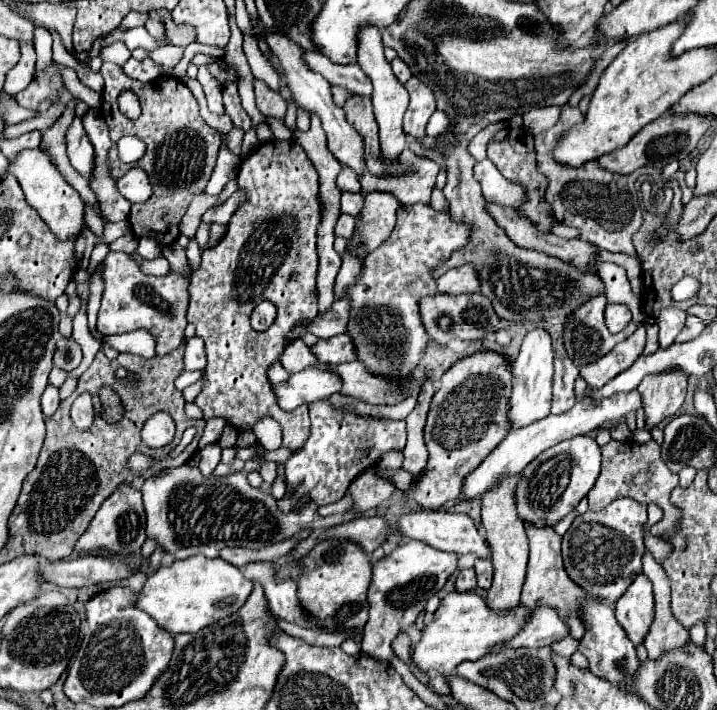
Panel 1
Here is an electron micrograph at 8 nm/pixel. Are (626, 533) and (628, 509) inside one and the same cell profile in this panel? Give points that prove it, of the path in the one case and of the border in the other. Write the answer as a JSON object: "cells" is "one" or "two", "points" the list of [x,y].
{"cells":"one","points":[[619,524]]}

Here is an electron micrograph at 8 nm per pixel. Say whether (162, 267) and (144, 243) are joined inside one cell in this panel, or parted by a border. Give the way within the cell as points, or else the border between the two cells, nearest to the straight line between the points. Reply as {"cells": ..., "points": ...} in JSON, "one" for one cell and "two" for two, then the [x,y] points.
{"cells":"two","points":[[138,253],[139,256],[141,256],[141,258],[145,258],[145,260],[152,260],[162,255]]}

